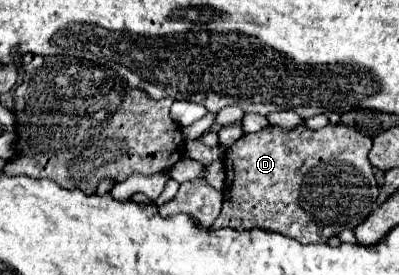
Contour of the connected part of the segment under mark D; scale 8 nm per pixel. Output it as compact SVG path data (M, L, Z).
M268 125L256 133L242 135L224 153L224 203L218 219L210 229L264 229L292 237L300 243L328 243L328 239L338 235L340 231L356 229L376 209L376 199L380 191L372 165L368 161L370 147L370 137L346 125L326 125L316 131L308 127L294 127L294 131L286 131L282 127Z

